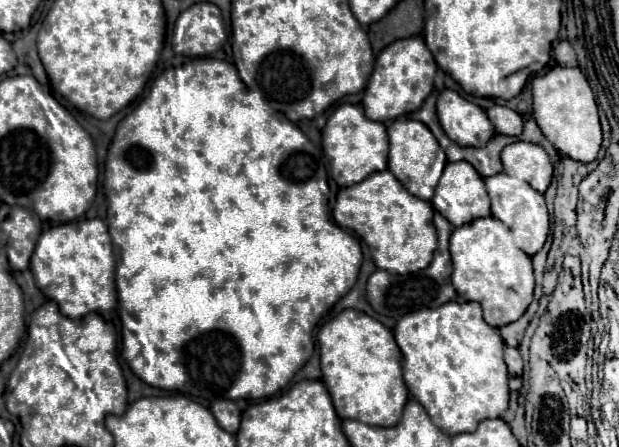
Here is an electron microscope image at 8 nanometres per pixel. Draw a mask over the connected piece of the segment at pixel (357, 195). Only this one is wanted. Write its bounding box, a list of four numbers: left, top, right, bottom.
[332,171,436,275]

